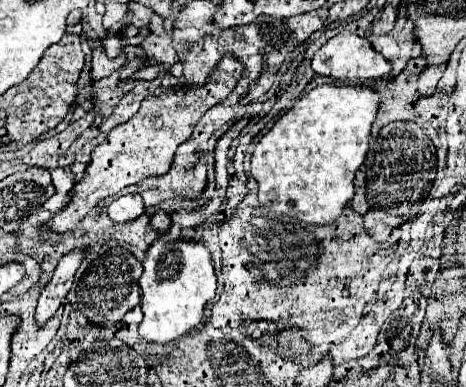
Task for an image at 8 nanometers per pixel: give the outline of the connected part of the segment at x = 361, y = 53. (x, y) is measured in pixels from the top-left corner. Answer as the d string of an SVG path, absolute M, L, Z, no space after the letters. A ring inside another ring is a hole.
M338 34L334 38L330 38L312 58L312 70L316 74L328 76L336 82L346 82L346 80L366 80L366 78L380 78L382 74L390 72L390 62L378 54L372 44L364 38L360 38L358 34Z

